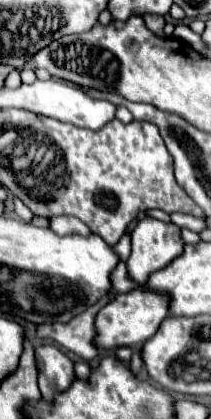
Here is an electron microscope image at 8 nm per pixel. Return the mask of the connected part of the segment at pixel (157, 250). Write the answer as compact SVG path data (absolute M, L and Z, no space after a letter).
M144 217L132 229L132 253L126 261L128 273L142 285L152 271L166 267L182 253L184 241L178 225Z

